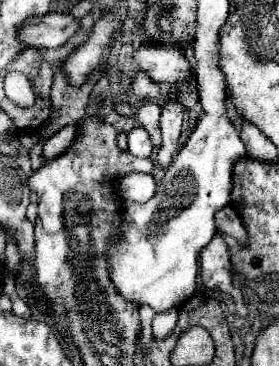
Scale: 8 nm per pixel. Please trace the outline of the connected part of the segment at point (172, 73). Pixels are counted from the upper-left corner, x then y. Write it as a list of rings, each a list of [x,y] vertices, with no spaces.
[[[141,45],[131,55],[133,67],[143,71],[155,83],[177,83],[191,75],[191,65],[181,49],[161,49],[155,45]]]

